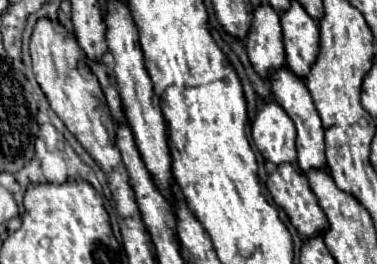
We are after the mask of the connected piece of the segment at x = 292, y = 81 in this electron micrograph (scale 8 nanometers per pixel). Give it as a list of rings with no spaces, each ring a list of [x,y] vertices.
[[[281,66],[279,70],[275,70],[269,76],[271,82],[271,94],[273,100],[283,106],[283,110],[291,116],[291,120],[297,126],[297,166],[301,170],[311,170],[311,168],[321,168],[325,172],[329,172],[327,164],[325,164],[325,140],[323,140],[323,126],[321,126],[321,118],[315,110],[313,98],[309,94],[309,90],[305,88],[305,80],[297,74],[293,74],[287,66]]]

